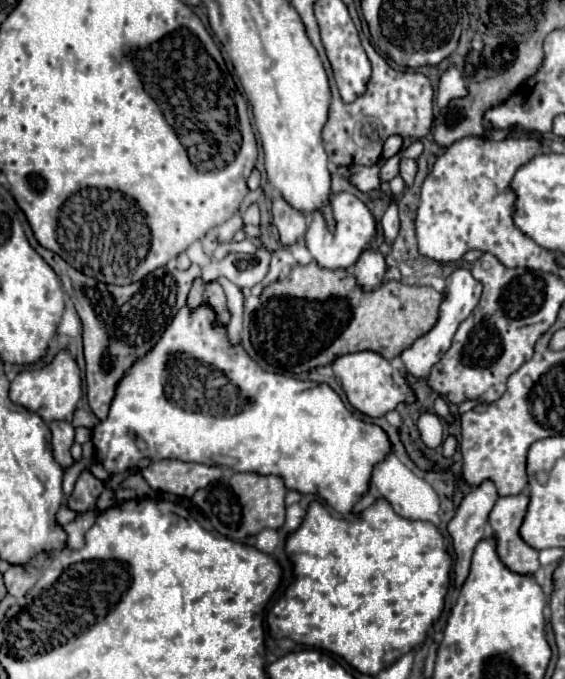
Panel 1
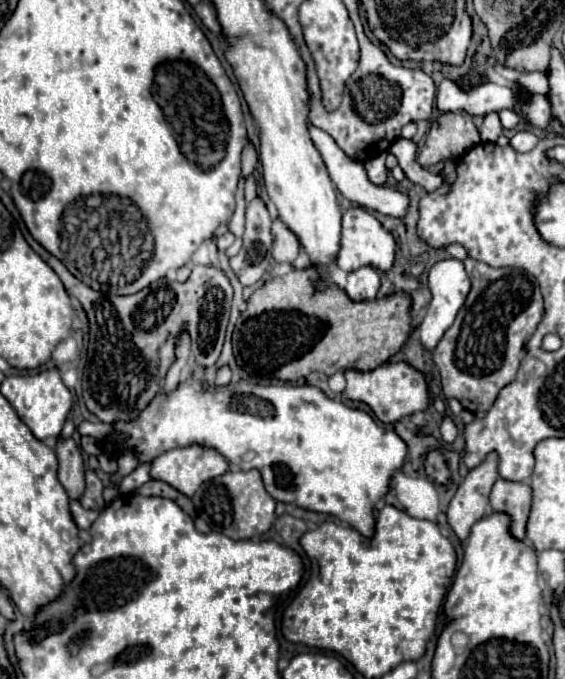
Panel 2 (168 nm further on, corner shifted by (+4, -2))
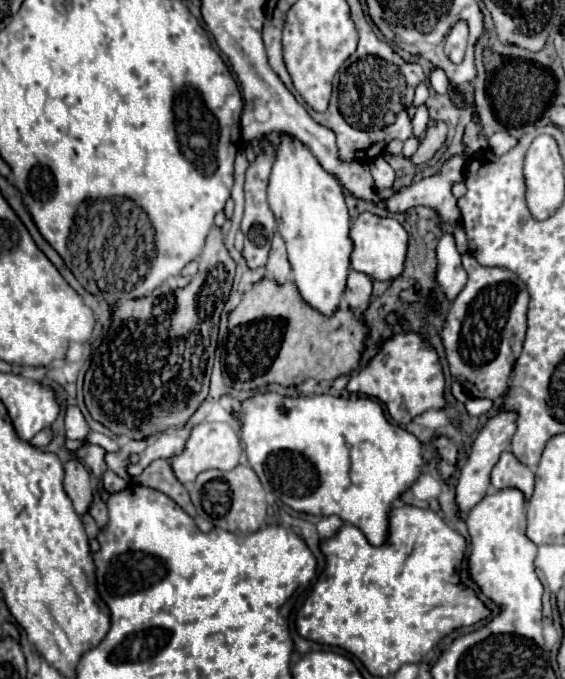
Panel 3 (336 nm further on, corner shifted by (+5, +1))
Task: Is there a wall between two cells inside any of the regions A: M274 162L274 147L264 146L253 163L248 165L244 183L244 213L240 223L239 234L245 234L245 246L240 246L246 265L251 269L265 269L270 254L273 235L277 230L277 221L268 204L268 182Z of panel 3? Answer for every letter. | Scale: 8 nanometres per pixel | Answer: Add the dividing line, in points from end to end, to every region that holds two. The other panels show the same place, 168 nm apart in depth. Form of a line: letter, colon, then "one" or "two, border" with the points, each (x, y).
A: one

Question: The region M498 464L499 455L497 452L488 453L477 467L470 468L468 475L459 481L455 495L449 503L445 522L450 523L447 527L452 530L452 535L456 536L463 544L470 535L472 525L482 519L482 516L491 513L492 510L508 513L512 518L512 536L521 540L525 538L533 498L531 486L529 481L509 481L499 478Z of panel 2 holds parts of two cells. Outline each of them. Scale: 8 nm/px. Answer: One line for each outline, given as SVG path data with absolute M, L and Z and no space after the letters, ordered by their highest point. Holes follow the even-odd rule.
M497 452L488 453L477 467L470 468L468 475L459 481L449 503L445 522L450 523L447 527L463 544L470 535L472 525L492 511L490 494L499 479L498 464Z
M499 478L494 483L490 503L493 511L508 513L512 518L511 533L524 540L532 506L533 492L529 481L509 481Z

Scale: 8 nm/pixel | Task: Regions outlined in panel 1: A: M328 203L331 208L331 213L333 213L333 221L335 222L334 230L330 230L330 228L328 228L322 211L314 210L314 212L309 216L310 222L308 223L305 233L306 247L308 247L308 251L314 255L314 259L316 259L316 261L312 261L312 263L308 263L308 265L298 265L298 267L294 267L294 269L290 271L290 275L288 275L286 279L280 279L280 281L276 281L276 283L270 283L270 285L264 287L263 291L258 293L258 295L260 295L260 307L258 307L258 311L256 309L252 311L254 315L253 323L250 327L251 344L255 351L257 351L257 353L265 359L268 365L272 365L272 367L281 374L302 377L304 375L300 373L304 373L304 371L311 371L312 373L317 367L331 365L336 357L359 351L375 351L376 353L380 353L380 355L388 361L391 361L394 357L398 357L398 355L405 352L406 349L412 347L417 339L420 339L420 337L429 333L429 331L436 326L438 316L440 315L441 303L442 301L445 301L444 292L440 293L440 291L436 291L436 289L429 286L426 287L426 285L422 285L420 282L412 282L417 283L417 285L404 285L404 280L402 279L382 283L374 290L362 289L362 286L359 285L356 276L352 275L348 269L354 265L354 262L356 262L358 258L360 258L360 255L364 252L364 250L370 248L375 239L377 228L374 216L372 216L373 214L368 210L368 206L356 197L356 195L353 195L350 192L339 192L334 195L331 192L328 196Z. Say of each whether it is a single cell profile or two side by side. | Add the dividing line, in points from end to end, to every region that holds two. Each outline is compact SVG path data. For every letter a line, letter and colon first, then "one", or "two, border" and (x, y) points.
A: two, border (316, 260), (325, 268), (345, 268), (347, 270)

